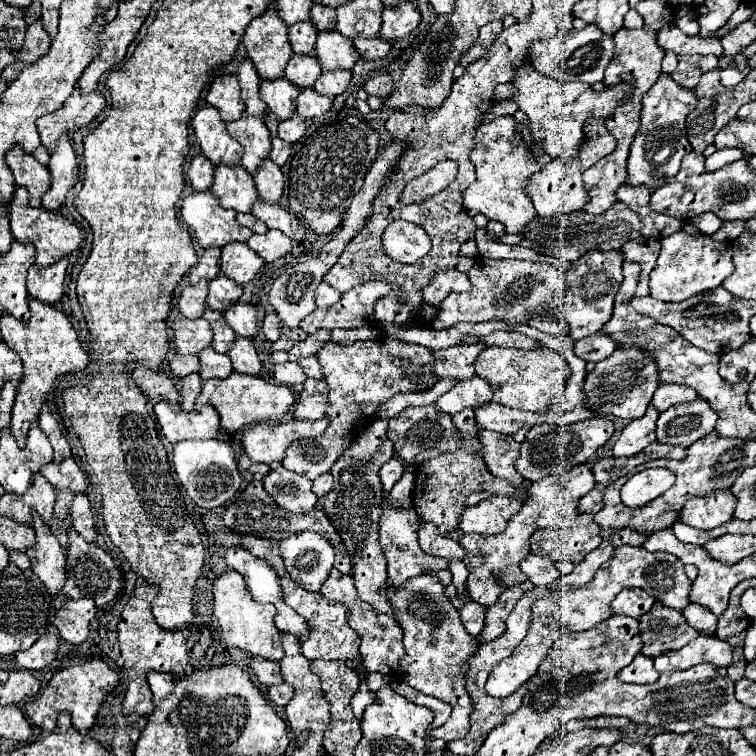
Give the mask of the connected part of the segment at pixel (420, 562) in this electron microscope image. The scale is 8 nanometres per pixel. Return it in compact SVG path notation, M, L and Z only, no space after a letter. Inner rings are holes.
M383 493L381 499L381 517L379 517L379 543L385 551L387 557L387 573L389 573L389 583L399 587L401 583L405 583L407 579L411 579L413 575L421 575L425 571L448 570L449 561L447 559L435 559L427 553L423 553L423 549L419 547L417 541L417 529L419 529L419 517L415 513L413 507L409 509L401 509L395 507L391 503L389 493Z

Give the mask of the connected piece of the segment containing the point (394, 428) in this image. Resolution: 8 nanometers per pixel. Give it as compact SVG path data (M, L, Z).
M435 405L407 407L389 421L389 439L395 445L395 453L409 465L419 465L447 451L455 451L461 445L461 433L451 421L451 415L439 411Z

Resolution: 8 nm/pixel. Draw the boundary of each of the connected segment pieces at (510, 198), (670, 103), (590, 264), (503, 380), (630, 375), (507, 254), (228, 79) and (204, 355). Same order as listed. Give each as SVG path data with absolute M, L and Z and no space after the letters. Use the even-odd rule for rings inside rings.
M499 117L491 123L483 123L475 135L475 147L471 151L471 161L477 171L477 179L467 187L463 201L465 209L475 209L487 219L501 221L509 233L519 233L537 213L525 191L527 181L533 173L541 169L535 159L529 159L527 145L515 145L513 139L519 125L513 117Z
M661 73L655 87L651 87L651 91L647 91L647 95L643 97L641 127L631 143L631 155L627 159L629 185L633 187L645 185L649 189L657 189L665 183L667 177L675 177L679 173L681 159L691 151L691 145L685 133L685 119L691 113L691 107L695 107L693 91L679 87L675 81L669 79L669 75Z
M587 251L587 255L583 255L579 261L575 261L571 265L571 269L565 273L565 297L551 303L549 309L553 311L555 317L567 319L567 323L571 327L571 337L575 341L595 335L611 319L613 301L615 301L615 295L623 281L621 265L623 265L621 251L607 251L607 253Z
M487 347L475 361L475 371L481 379L487 379L491 383L495 391L495 403L535 413L557 405L565 397L565 387L571 377L571 367L567 365L567 361L557 351L547 347L537 351Z
M631 347L631 349L615 349L611 357L599 361L593 371L585 375L583 393L585 403L589 409L597 411L599 417L619 417L619 419L637 419L643 417L655 389L659 387L659 375L657 375L657 363L649 355L649 351Z
M477 229L477 235L475 235L475 241L477 241L477 247L479 247L479 253L483 257L493 257L493 259L527 259L527 261L545 261L543 255L535 255L535 251L531 249L525 249L525 247L519 247L519 245L507 245L507 243L501 243L499 239L493 239L493 237L487 237L487 231L485 229Z
M217 75L205 99L219 111L223 121L237 121L245 113L245 103L241 101L235 75Z
M207 347L205 351L201 351L201 353L199 353L199 359L201 359L199 377L201 377L203 381L213 379L213 377L215 377L215 379L227 379L227 377L233 373L229 355L217 353L213 347Z

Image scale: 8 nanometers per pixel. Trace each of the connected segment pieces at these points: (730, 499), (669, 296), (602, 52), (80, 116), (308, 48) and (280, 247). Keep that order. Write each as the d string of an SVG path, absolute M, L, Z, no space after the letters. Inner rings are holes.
M715 491L709 497L689 499L683 507L681 521L695 529L715 529L733 519L735 495L731 491Z
M677 231L675 235L661 239L661 245L661 255L649 281L651 297L659 301L685 301L691 295L719 287L733 273L729 243L713 241L711 237L701 233L691 235L685 231Z
M587 25L581 31L569 31L565 37L549 37L549 39L541 39L529 45L529 61L533 65L533 69L545 77L553 77L557 81L583 81L587 85L593 85L597 81L603 79L605 67L609 65L609 61L613 59L613 37L603 35L603 31L599 31L599 27L595 25Z
M75 87L73 93L67 97L67 103L59 111L39 119L37 129L41 135L41 143L49 153L53 153L61 135L75 133L77 129L87 127L103 109L105 99L99 91L93 91L91 95L81 95L79 87Z
M301 21L289 27L289 43L297 55L315 55L317 29L311 21Z
M269 231L265 235L251 235L251 239L247 241L247 245L261 255L267 263L273 263L275 259L287 255L293 249L293 241L287 239L287 235L283 235L281 231Z

